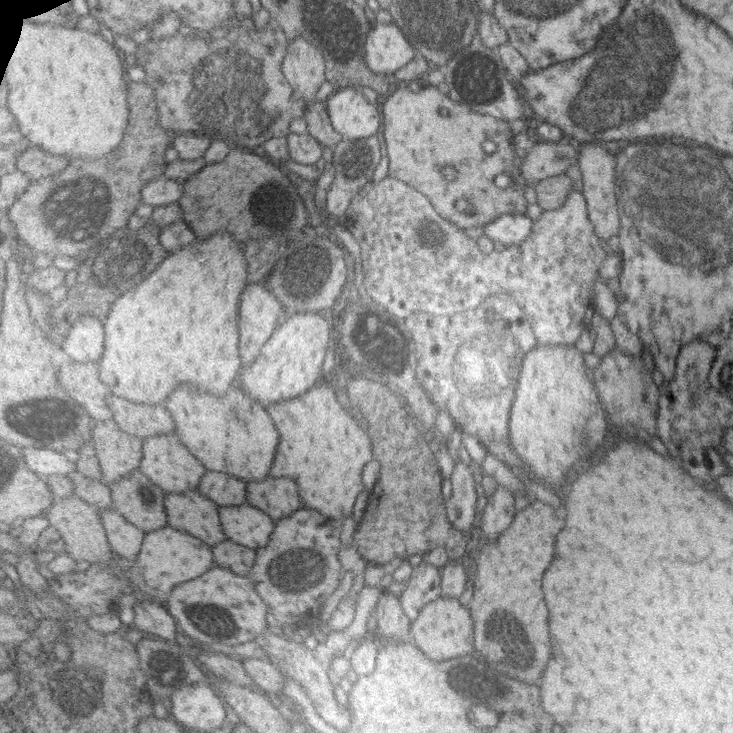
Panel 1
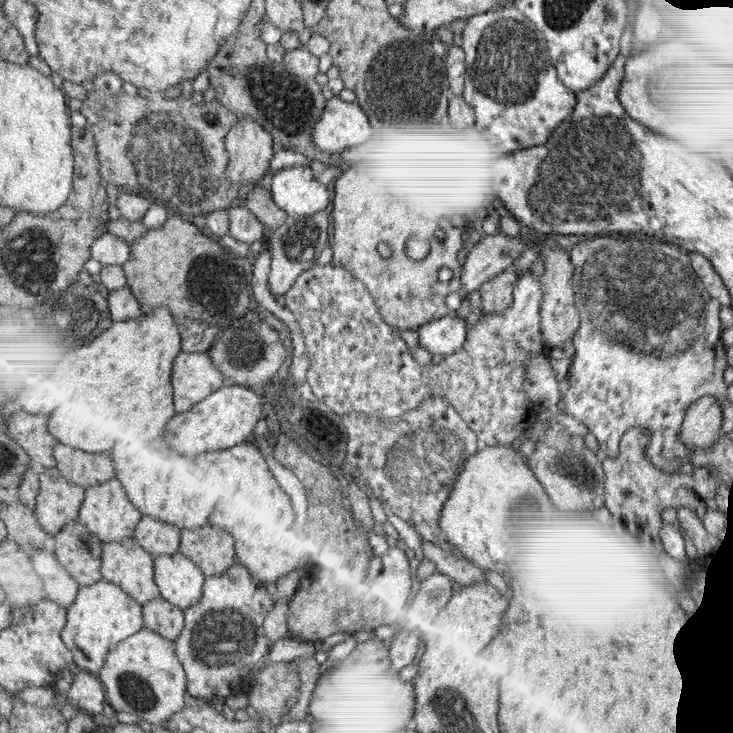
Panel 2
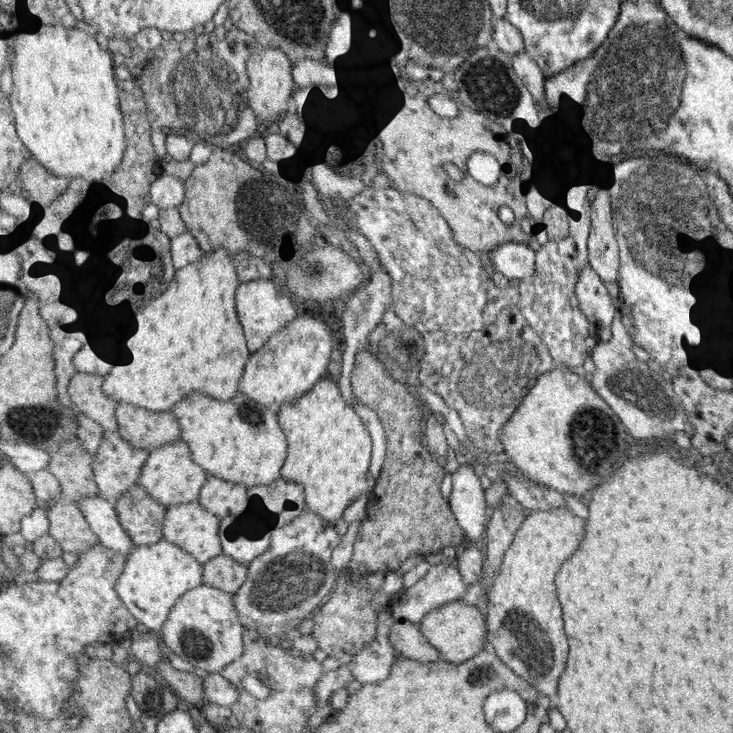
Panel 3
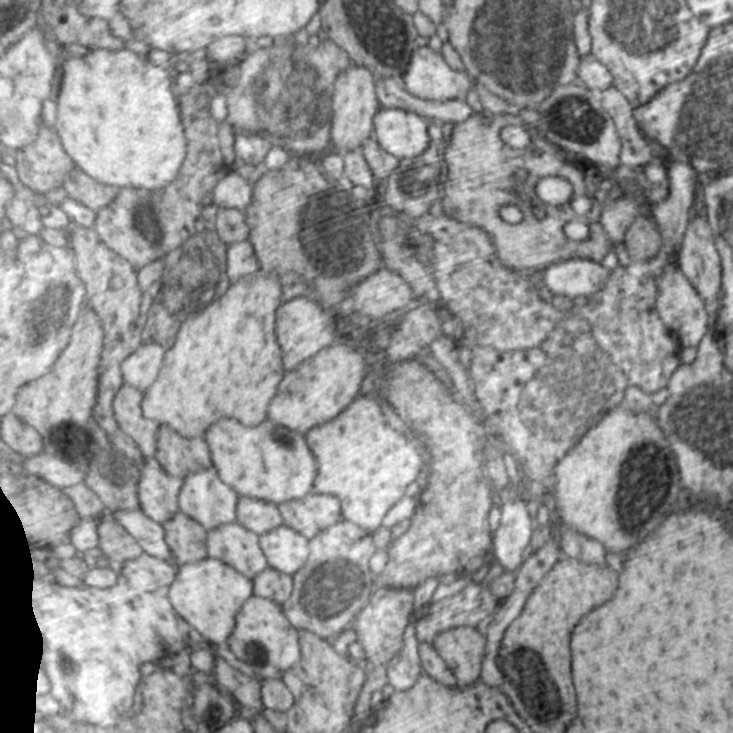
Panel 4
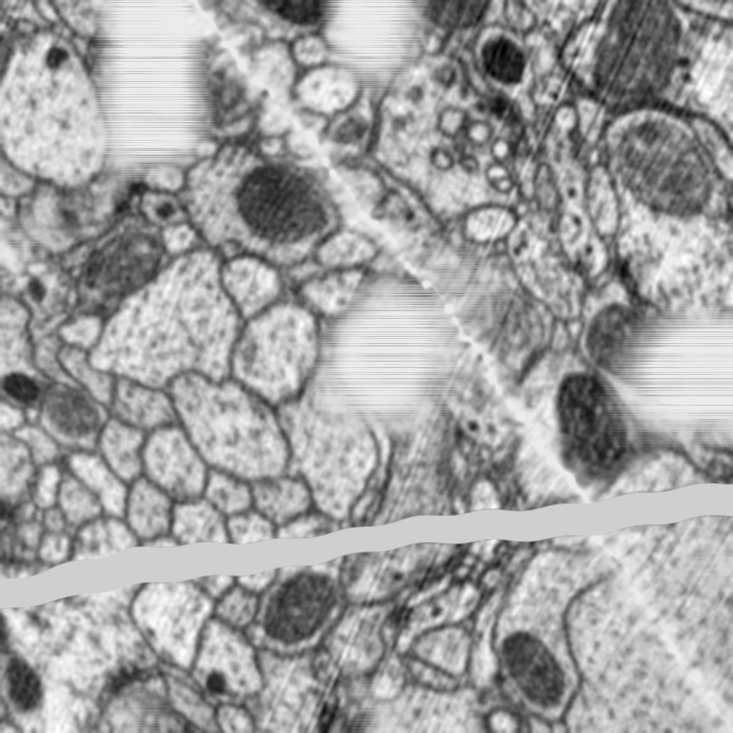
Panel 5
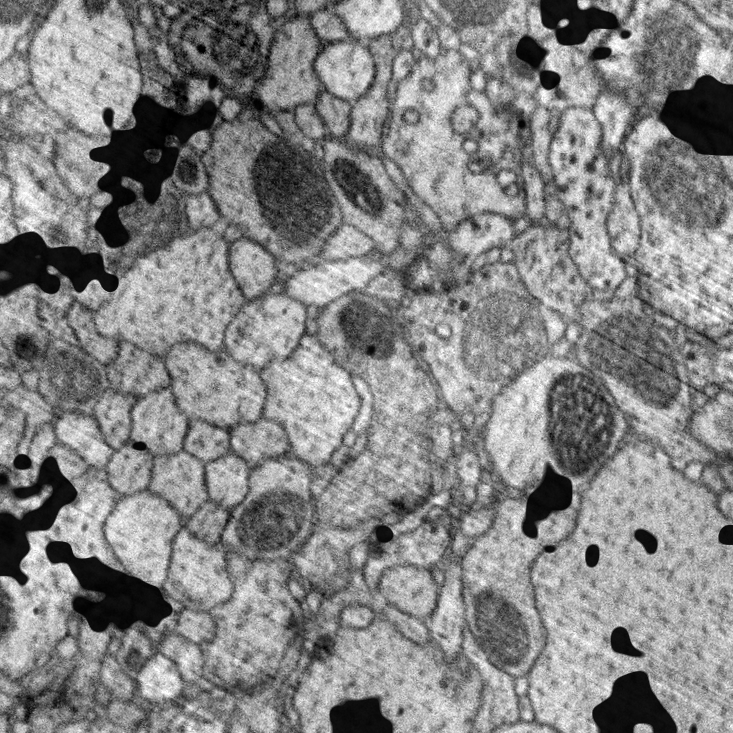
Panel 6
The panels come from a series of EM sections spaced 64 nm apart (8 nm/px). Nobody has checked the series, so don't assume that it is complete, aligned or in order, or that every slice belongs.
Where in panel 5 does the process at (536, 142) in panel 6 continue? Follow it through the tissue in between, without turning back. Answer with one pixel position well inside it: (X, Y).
(501, 55)

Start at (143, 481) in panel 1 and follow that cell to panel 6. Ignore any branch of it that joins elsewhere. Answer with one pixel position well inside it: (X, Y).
(130, 471)

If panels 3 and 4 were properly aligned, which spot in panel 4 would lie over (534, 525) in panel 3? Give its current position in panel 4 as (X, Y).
(566, 567)

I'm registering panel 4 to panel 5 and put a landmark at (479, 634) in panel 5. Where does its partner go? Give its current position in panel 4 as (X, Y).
(488, 645)

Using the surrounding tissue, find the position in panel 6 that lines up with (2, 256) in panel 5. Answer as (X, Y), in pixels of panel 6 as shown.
(27, 193)

